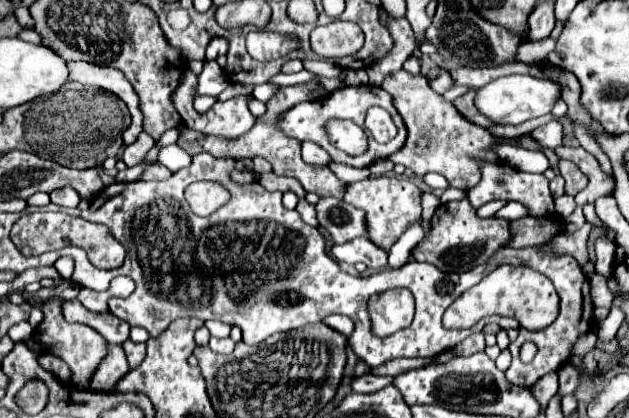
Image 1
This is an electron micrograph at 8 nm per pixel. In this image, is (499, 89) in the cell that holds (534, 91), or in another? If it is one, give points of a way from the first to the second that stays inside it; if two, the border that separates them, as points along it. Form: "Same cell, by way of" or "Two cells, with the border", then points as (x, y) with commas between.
Same cell, by way of (518, 92)

